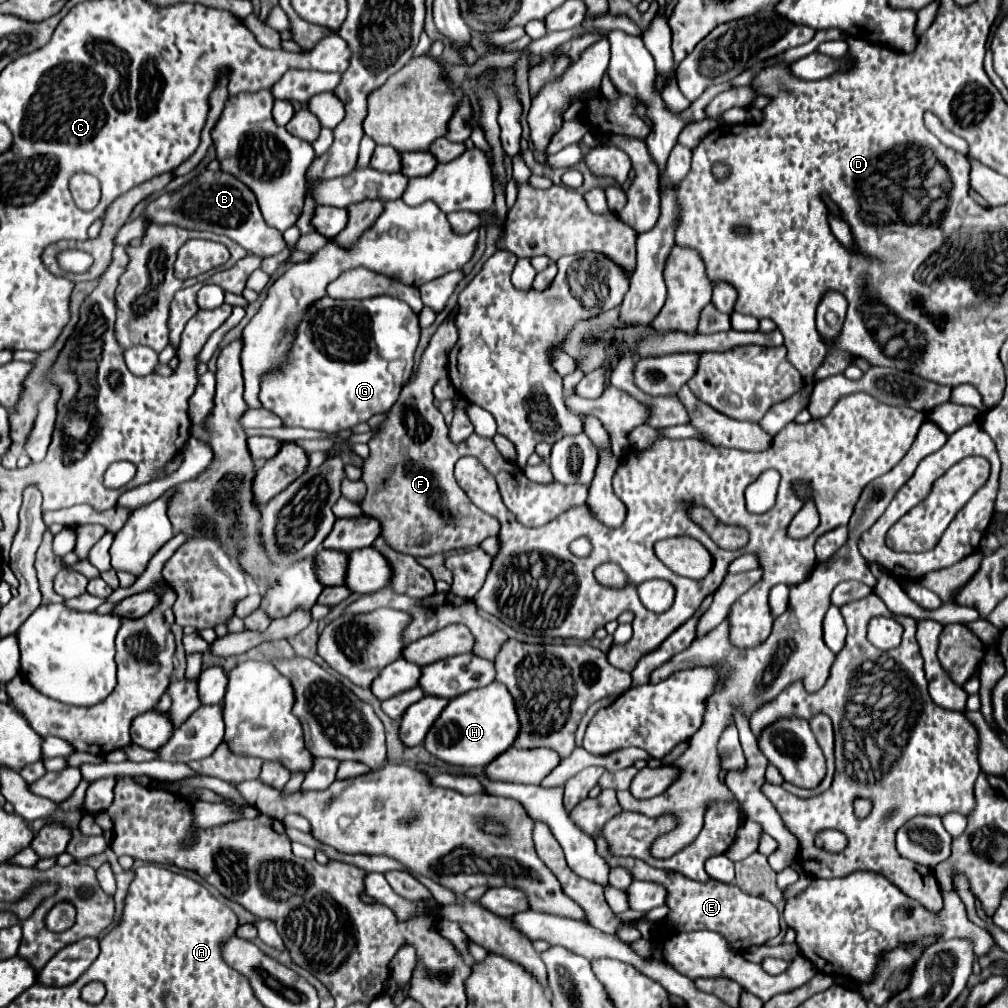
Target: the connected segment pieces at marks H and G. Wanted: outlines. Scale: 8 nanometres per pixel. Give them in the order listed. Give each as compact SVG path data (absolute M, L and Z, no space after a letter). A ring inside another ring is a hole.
M492 682L486 688L476 688L452 698L444 708L444 714L440 714L428 732L424 746L446 764L462 768L484 768L516 742L518 732L520 720L512 694L504 684Z
M374 296L364 300L322 298L300 322L296 342L288 362L276 374L266 374L260 384L260 402L284 420L286 426L302 426L336 434L370 420L374 414L388 412L400 390L412 376L414 352L420 340L418 316L396 296Z

